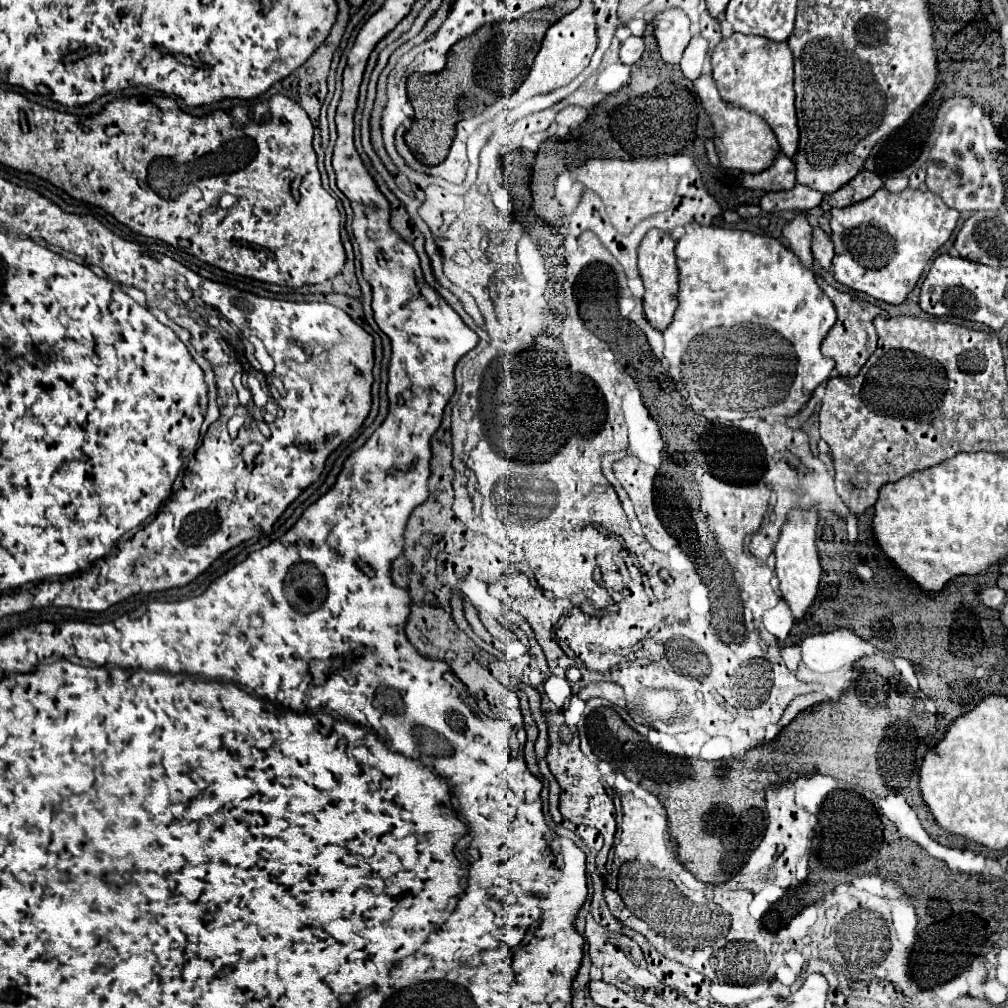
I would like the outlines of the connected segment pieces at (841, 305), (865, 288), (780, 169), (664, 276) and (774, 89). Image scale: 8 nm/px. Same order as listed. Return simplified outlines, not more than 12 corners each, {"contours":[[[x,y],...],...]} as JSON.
{"contours":[[[826,284],[838,320],[822,354],[854,376],[876,350],[872,320],[882,308]],[[880,188],[834,208],[836,282],[902,304],[960,212]],[[780,152],[760,174],[742,174],[750,190],[790,190],[796,186],[794,164]],[[658,228],[638,246],[644,314],[664,330],[676,310],[674,238]],[[734,32],[712,52],[724,102],[762,116],[782,152],[800,130],[786,42]]]}

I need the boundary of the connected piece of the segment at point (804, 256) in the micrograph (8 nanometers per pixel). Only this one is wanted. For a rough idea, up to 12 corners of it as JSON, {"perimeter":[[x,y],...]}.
{"perimeter":[[804,216],[790,220],[784,238],[808,270],[814,268],[812,226]]}

